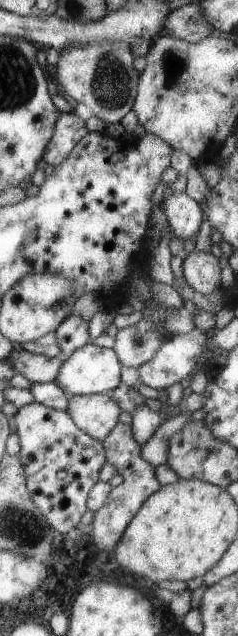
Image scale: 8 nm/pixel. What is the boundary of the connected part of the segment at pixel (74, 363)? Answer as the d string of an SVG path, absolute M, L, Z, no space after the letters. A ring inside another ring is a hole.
M88 341L62 360L53 382L68 397L102 394L120 384L120 371L122 371L122 364L118 361L112 348L101 348Z

